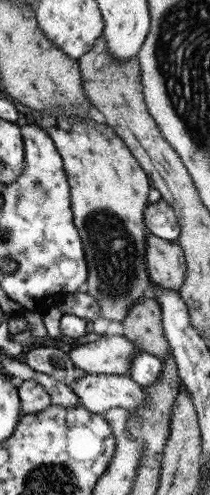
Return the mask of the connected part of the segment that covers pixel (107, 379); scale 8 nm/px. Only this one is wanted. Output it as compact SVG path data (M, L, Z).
M88 375L74 380L68 387L90 413L104 413L108 408L134 411L147 404L142 386L128 376Z

